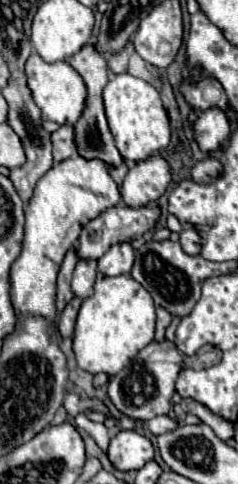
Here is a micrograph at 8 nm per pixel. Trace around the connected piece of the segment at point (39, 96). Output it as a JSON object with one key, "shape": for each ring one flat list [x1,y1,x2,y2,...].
{"shape":[[32,54,26,62,26,76,28,86,32,90,34,102,42,110,44,120,52,120,58,124,74,124,82,116,82,110,86,106,86,84,82,76,68,64,68,62,44,62,38,54]]}

